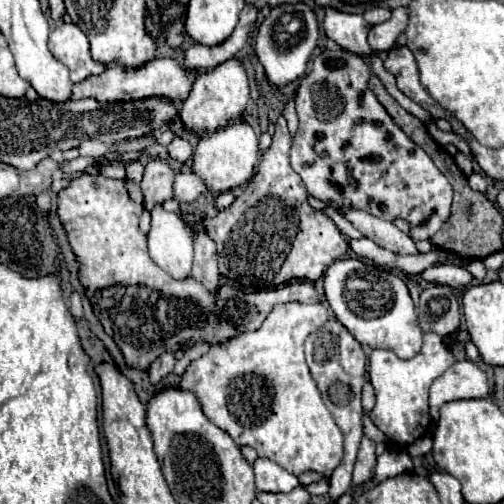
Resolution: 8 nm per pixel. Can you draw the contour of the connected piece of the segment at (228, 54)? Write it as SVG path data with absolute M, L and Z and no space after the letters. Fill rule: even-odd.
M246 4L242 10L242 16L240 16L240 22L238 22L236 30L232 32L232 36L214 48L208 48L202 44L190 46L184 54L184 66L188 70L192 70L192 68L212 70L218 64L222 64L224 60L230 60L232 56L236 56L248 40L248 32L252 28L252 22L256 20L256 14L258 14L258 8L254 4Z

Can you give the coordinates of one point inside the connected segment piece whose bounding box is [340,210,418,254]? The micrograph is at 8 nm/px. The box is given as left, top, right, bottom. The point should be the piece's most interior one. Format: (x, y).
(384, 233)

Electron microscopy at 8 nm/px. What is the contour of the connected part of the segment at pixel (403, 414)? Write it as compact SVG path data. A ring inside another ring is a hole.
M433 331L425 333L420 352L416 358L410 360L396 358L396 354L390 350L372 350L367 366L370 382L376 390L376 406L370 412L372 422L398 446L406 446L426 436L430 426L428 388L454 362L456 362L454 354L444 346L441 337Z

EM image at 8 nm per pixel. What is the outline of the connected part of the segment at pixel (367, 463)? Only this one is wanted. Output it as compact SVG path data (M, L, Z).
M362 438L360 442L360 450L358 450L358 458L356 458L356 466L354 466L354 482L364 484L366 480L372 478L374 466L376 466L376 454L374 454L376 444L370 438Z

